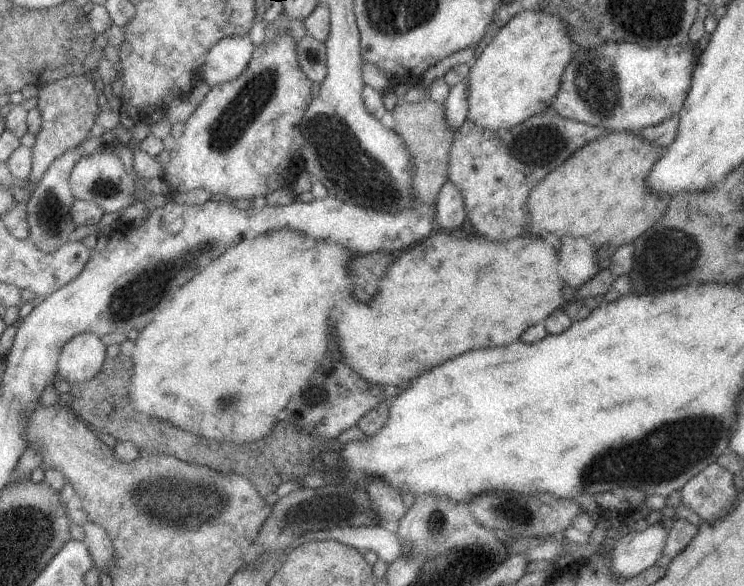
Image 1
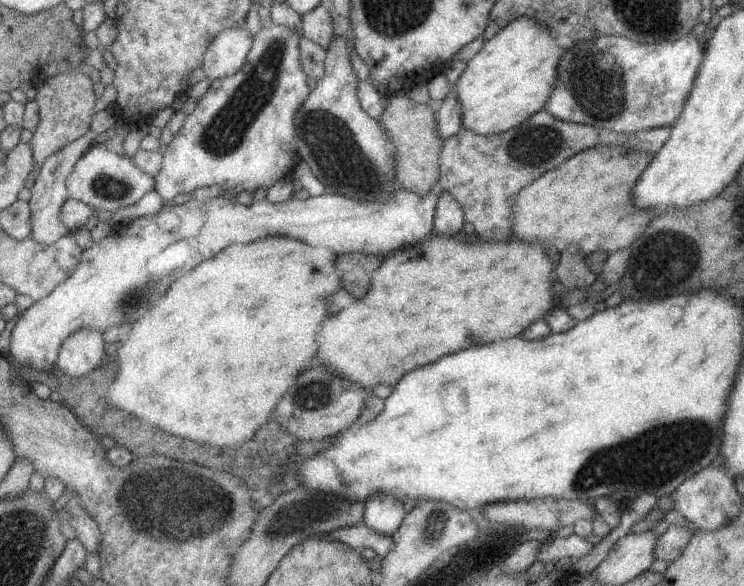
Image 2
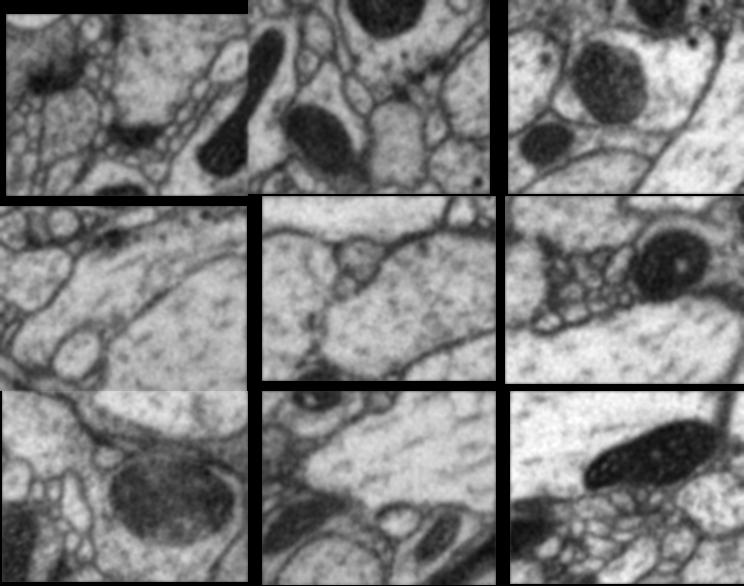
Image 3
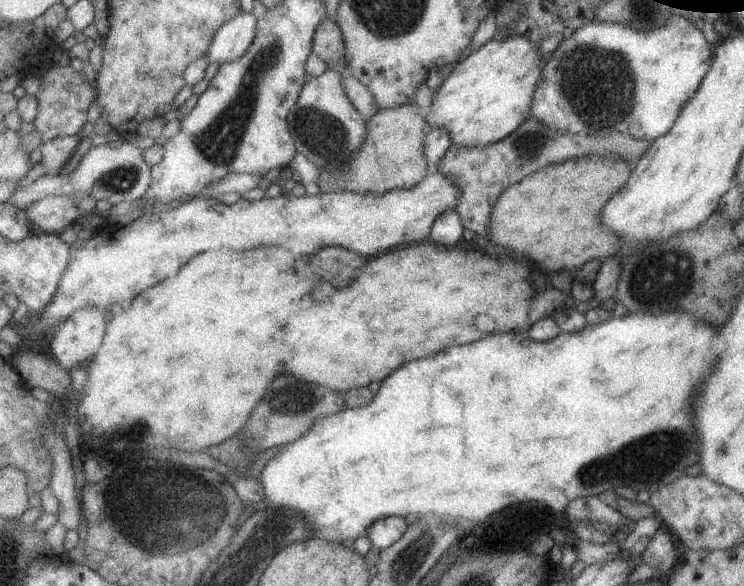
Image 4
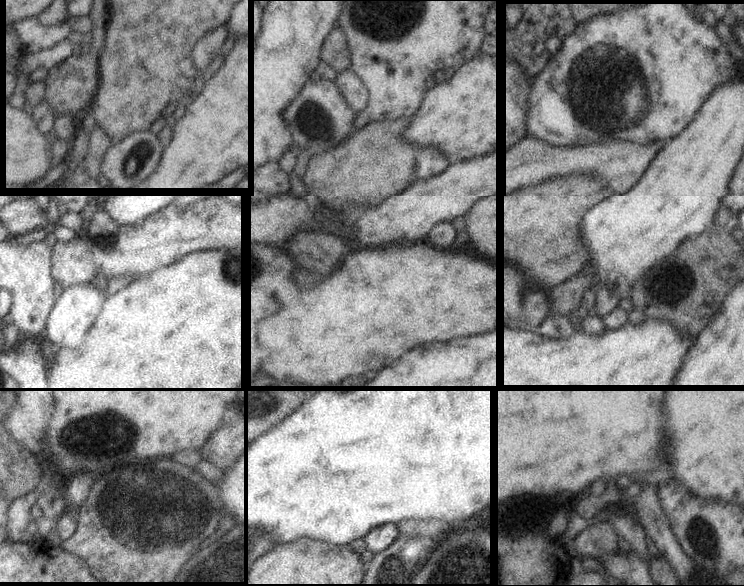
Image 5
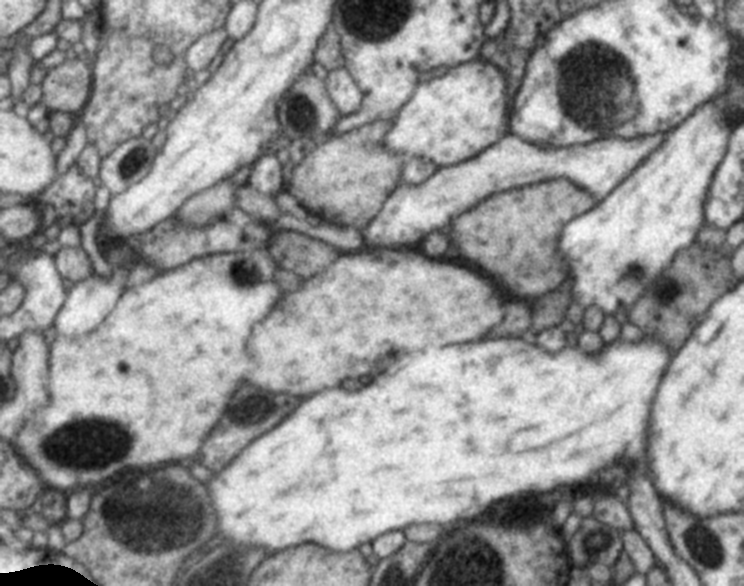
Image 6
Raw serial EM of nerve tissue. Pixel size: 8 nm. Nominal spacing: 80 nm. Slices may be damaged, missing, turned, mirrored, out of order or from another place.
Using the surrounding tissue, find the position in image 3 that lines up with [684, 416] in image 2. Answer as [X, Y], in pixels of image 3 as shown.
[697, 413]

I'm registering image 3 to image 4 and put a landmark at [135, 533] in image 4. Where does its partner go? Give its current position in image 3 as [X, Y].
[136, 528]

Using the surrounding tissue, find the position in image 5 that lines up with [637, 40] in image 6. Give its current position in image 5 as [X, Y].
[647, 43]

